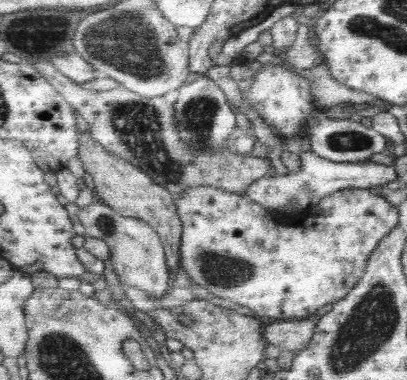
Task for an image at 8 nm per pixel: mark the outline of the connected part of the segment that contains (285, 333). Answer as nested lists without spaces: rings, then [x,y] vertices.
[[[310,319],[279,320],[267,325],[262,333],[271,346],[296,354],[312,339],[315,325],[316,323]]]

